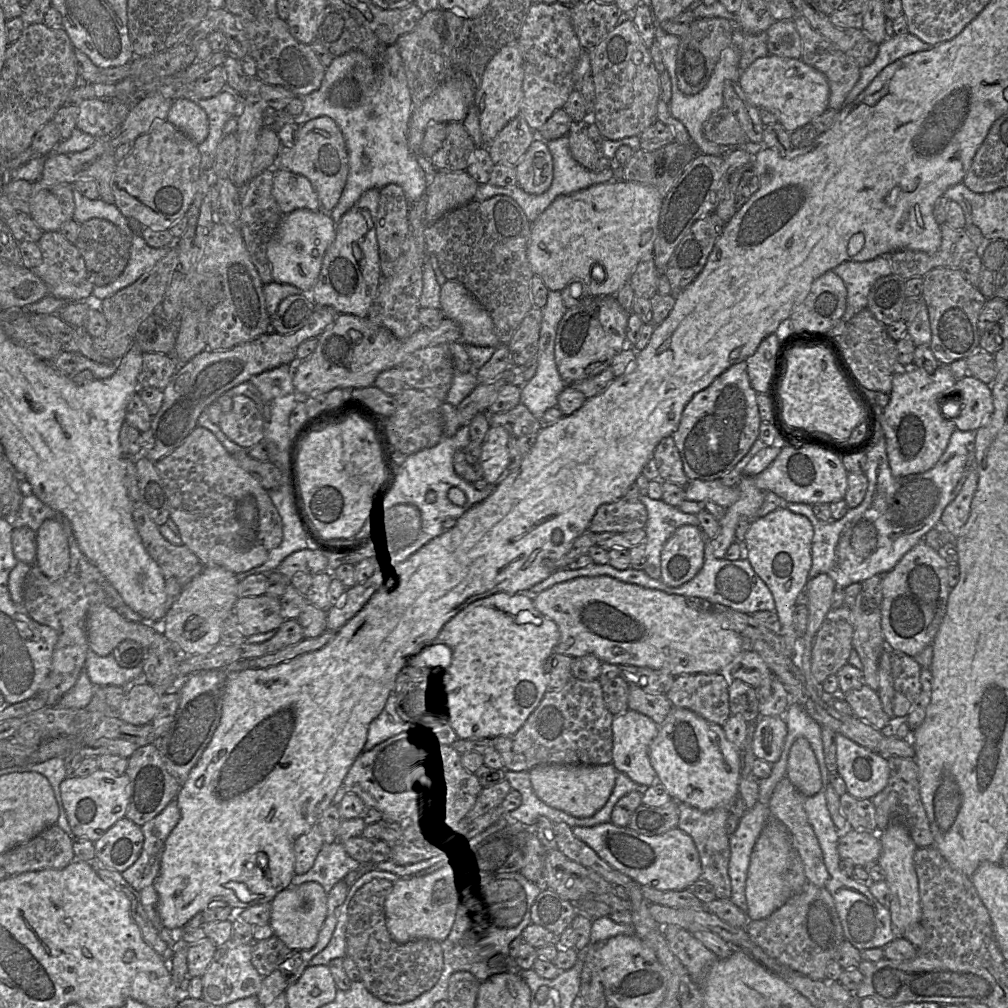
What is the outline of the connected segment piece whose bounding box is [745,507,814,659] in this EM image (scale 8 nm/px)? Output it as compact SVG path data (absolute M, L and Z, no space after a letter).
M788 508L776 510L751 521L745 535L748 560L757 575L765 582L775 601L775 611L779 618L779 635L788 650L788 656L795 656L797 632L794 623L796 599L806 587L812 566L812 540L814 528L810 520Z

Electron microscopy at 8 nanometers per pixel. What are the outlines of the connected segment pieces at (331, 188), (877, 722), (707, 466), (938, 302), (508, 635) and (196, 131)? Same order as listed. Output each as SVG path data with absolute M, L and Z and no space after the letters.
M327 116L304 123L299 127L293 146L281 147L273 168L283 168L306 177L317 194L321 209L330 213L341 197L349 173L349 156L340 128Z
M863 684L859 689L852 689L845 693L847 701L859 719L871 724L878 730L883 729L890 720L884 712L878 692Z
M745 361L730 366L705 389L697 392L686 404L679 426L672 434L680 453L685 474L689 480L716 480L730 472L748 453L759 438L762 422L758 410L757 394L750 383Z
M936 267L923 276L921 297L930 320L929 347L939 363L950 365L958 359L971 356L980 343L978 317L987 300L984 295L965 279L959 268Z
M527 591L516 594L499 592L474 601L451 618L444 625L437 638L431 643L445 644L452 650L451 667L447 673L443 673L438 679L437 689L433 697L433 712L458 739L493 739L498 736L515 734L538 707L545 693L548 691L545 664L547 659L554 653L553 649L558 644L559 639L560 632L557 624L535 608L533 596L529 595Z
M188 98L174 100L165 119L195 144L208 136L208 117L197 103Z

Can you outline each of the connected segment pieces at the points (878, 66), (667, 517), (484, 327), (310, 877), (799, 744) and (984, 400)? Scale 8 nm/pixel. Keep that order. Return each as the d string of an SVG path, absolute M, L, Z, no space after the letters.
M909 32L886 38L879 44L879 51L874 61L861 69L860 78L846 97L844 105L852 103L886 66L902 57L929 50L931 47L932 45Z
M640 495L638 499L647 509L647 521L644 527L646 532L644 572L653 579L660 579L660 556L667 540L680 526L689 524L700 528L700 522L696 515L684 513L678 507L671 506L662 499L655 500L648 495Z
M447 280L441 286L440 309L460 326L464 344L494 348L501 344L491 316L462 283Z
M342 843L324 844L312 868L304 874L294 875L289 886L316 882L328 894L349 872L356 871L361 865L363 864L348 855Z
M803 737L797 738L791 746L787 777L804 796L814 796L821 790L822 777L816 755Z
M972 375L957 379L952 393L946 397L950 395L959 406L954 424L960 431L977 431L993 412L991 385Z

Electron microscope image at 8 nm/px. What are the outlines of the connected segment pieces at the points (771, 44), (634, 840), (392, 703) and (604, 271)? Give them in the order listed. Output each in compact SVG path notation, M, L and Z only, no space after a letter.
M793 19L775 20L767 30L767 48L772 55L802 58L803 44Z
M611 821L596 826L575 826L572 832L576 838L591 847L597 855L613 868L629 876L640 885L649 885L661 891L685 890L701 878L702 867L698 849L690 835L679 828L673 828L663 834L646 836L627 827L619 827Z
M390 694L381 713L369 724L362 752L367 752L376 745L403 732L420 730L419 723L401 720L396 712L396 701L397 694Z
M612 180L610 182L599 183L580 191L560 195L541 213L535 221L531 223L530 238L528 241L527 257L534 275L539 276L546 287L552 291L562 291L571 280L579 278L584 281L589 292L593 296L615 295L617 291L627 282L636 269L640 261L653 257L654 242L658 234L658 223L663 197L658 190L648 184L634 181Z

